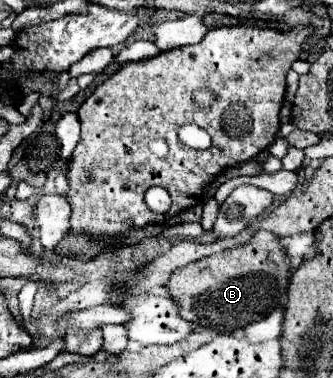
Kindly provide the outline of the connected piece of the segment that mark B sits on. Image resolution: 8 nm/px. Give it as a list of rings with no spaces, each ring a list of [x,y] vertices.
[[[262,230],[256,232],[244,246],[236,246],[176,268],[168,278],[166,290],[178,304],[178,312],[184,320],[214,330],[236,330],[268,316],[276,306],[280,306],[286,286],[288,258],[278,244],[278,236]]]

